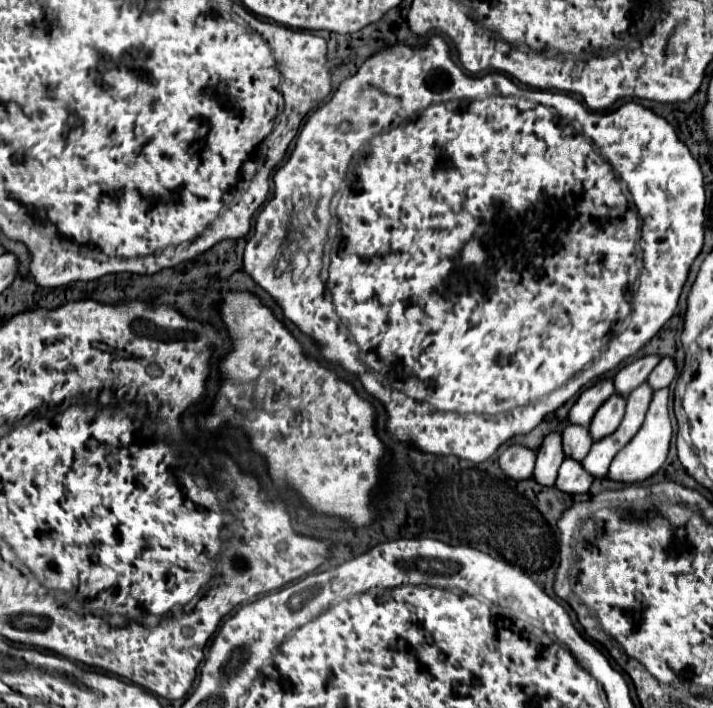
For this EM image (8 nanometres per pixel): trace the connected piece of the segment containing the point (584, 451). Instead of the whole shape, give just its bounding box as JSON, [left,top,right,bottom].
[562,425,592,461]

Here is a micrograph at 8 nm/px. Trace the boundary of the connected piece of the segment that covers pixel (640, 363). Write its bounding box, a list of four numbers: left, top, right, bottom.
[614,355,660,397]

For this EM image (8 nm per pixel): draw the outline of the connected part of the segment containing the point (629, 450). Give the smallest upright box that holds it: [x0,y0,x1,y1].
[608,387,672,483]

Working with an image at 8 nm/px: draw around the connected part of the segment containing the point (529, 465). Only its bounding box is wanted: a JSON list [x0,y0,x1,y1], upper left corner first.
[500,445,536,479]

